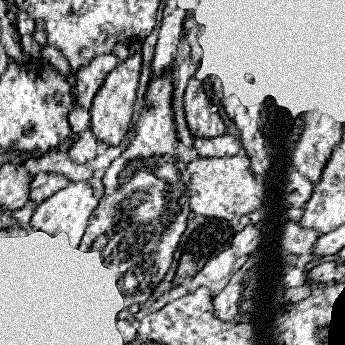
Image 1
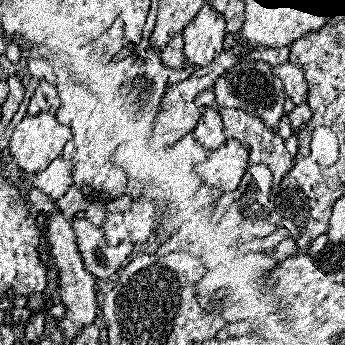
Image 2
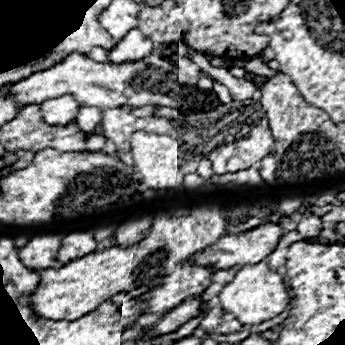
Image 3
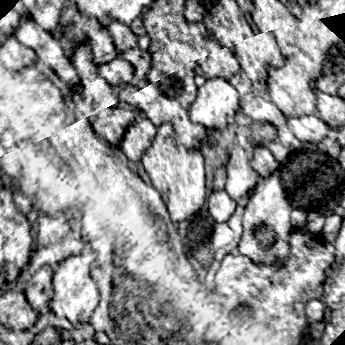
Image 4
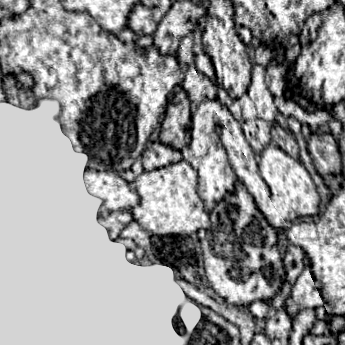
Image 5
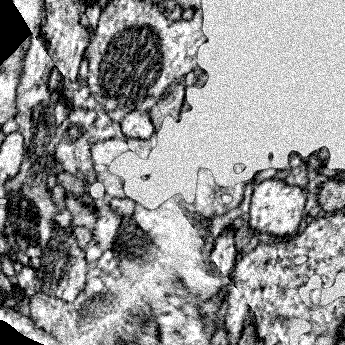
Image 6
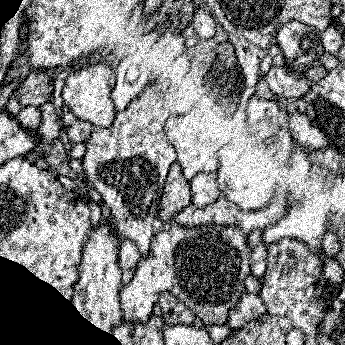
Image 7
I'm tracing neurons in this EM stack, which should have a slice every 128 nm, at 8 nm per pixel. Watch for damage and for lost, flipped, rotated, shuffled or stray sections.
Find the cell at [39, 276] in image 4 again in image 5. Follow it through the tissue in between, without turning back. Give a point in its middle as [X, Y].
[281, 138]

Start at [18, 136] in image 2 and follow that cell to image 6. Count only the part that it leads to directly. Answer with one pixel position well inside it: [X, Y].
[276, 210]

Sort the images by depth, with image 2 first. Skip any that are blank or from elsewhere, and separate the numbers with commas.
2, 7, 6, 3, 5, 1, 4

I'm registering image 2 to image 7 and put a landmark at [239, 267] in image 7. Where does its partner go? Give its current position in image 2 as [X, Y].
[284, 118]

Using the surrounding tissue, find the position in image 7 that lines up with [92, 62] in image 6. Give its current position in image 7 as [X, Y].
[259, 265]

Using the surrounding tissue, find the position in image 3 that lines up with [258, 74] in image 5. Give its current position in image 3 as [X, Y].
[153, 333]

